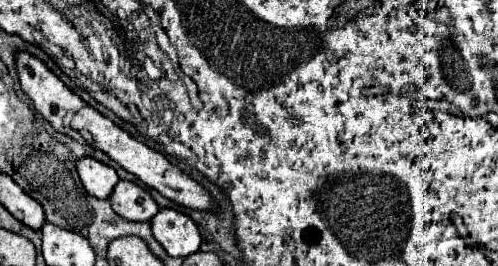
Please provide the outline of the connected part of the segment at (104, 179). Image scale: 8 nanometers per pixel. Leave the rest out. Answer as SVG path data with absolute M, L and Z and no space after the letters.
M84 157L84 159L78 159L76 163L78 167L78 173L80 173L80 179L86 187L86 191L98 199L108 199L112 189L116 187L116 183L120 181L118 173L104 165L102 161L96 161L94 157Z

